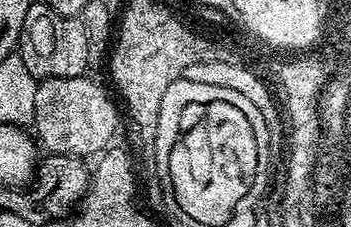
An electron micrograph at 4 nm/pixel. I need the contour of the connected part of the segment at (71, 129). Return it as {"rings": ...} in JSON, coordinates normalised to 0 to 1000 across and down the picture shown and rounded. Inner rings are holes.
{"rings":[[[222,335],[217,344],[160,344],[160,348],[131,348],[117,352],[108,366],[103,419],[100,419],[100,454],[97,454],[97,533],[91,542],[105,621],[111,626],[111,639],[145,683],[171,683],[171,687],[219,687],[225,696],[256,696],[256,683],[274,687],[282,683],[291,665],[299,665],[313,639],[313,621],[333,564],[336,564],[336,493],[342,511],[342,485],[336,471],[336,485],[328,467],[328,458],[319,449],[316,432],[308,423],[305,405],[274,361],[256,352],[259,339],[251,335]]]}

